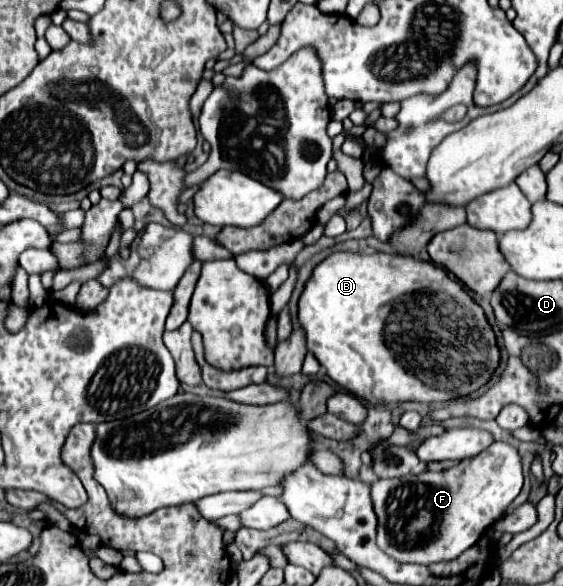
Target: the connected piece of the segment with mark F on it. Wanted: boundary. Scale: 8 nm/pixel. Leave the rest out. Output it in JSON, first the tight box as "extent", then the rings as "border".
{"extent":[372,441,524,565],"border":[[[502,441],[492,443],[480,455],[462,459],[452,469],[440,473],[424,471],[420,475],[378,479],[372,485],[372,501],[378,517],[378,537],[376,537],[378,547],[386,555],[402,563],[430,565],[430,563],[458,559],[458,555],[462,555],[468,547],[476,545],[478,539],[490,529],[490,525],[496,523],[506,513],[510,503],[518,497],[522,485],[524,485],[524,475],[522,475],[520,451],[514,445]]]}

